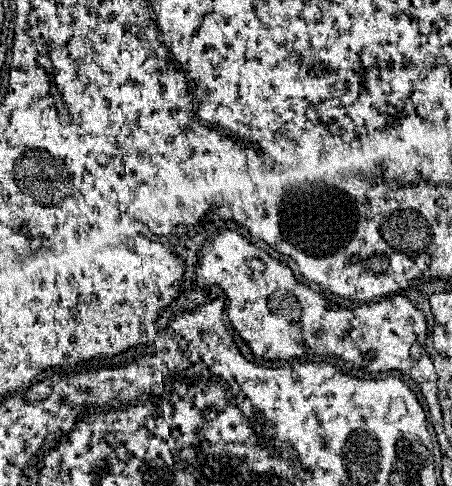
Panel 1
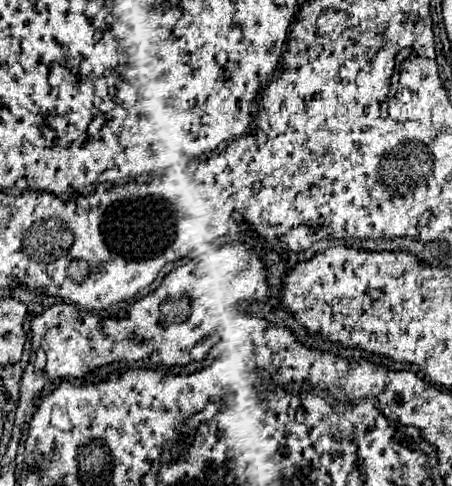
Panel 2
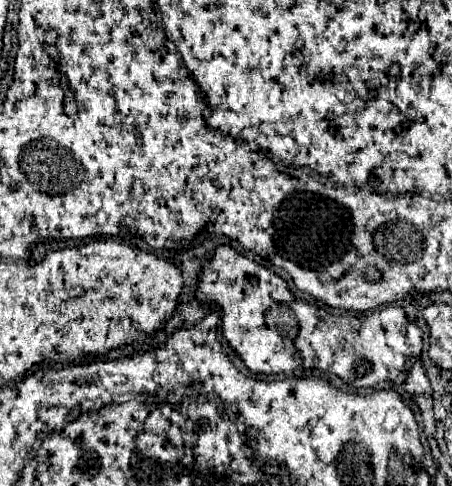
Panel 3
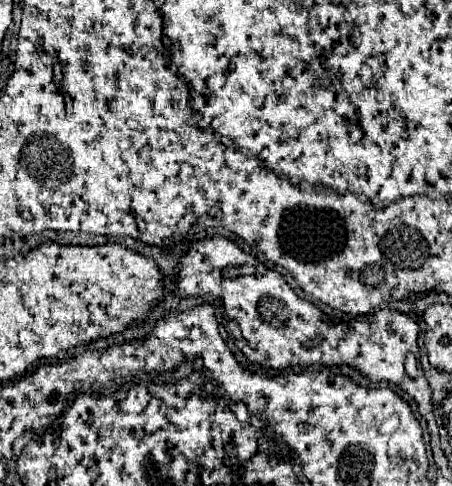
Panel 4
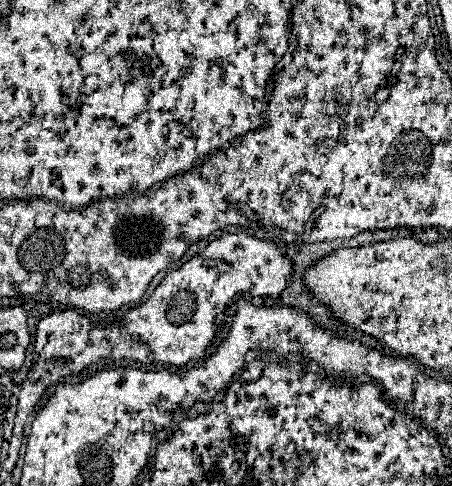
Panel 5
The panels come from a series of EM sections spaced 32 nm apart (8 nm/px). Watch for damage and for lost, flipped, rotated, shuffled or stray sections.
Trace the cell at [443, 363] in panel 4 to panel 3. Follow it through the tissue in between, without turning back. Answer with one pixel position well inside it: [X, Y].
[451, 338]

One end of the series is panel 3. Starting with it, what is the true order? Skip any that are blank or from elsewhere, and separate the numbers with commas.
3, 1, 2, 4, 5

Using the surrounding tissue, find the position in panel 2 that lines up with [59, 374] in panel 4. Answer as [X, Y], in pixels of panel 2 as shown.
[393, 379]

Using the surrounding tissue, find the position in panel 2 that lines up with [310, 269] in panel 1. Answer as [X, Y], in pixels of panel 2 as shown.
[146, 276]

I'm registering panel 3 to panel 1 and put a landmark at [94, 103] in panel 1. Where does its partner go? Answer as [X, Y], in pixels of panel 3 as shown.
[100, 91]

